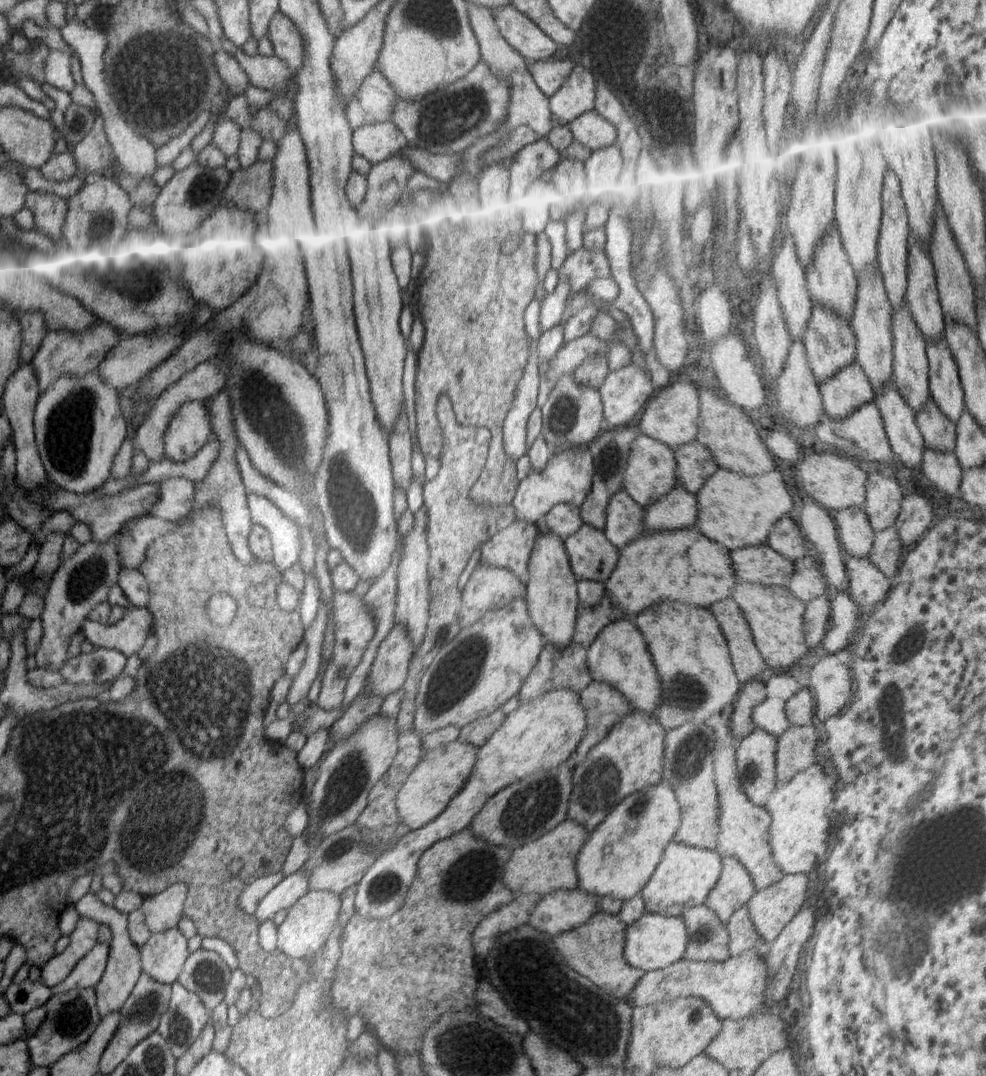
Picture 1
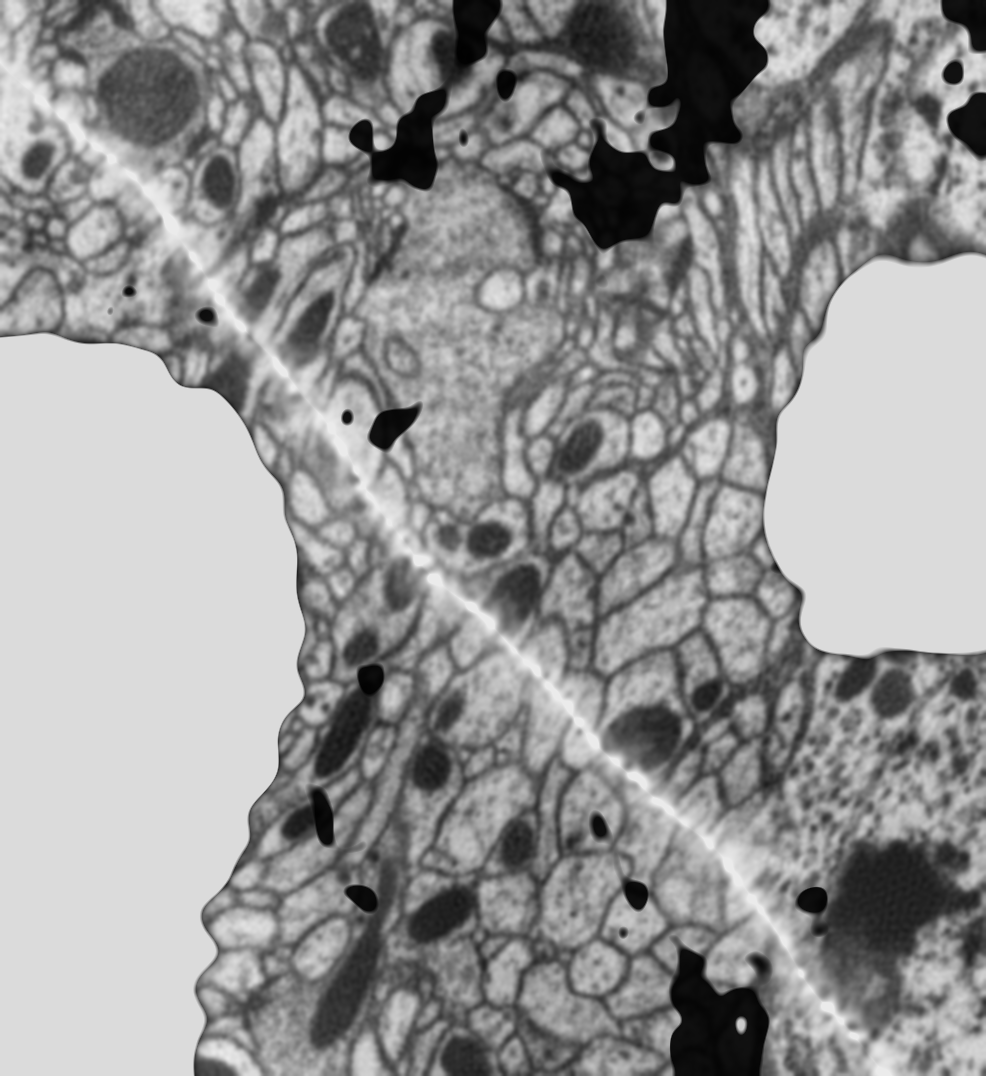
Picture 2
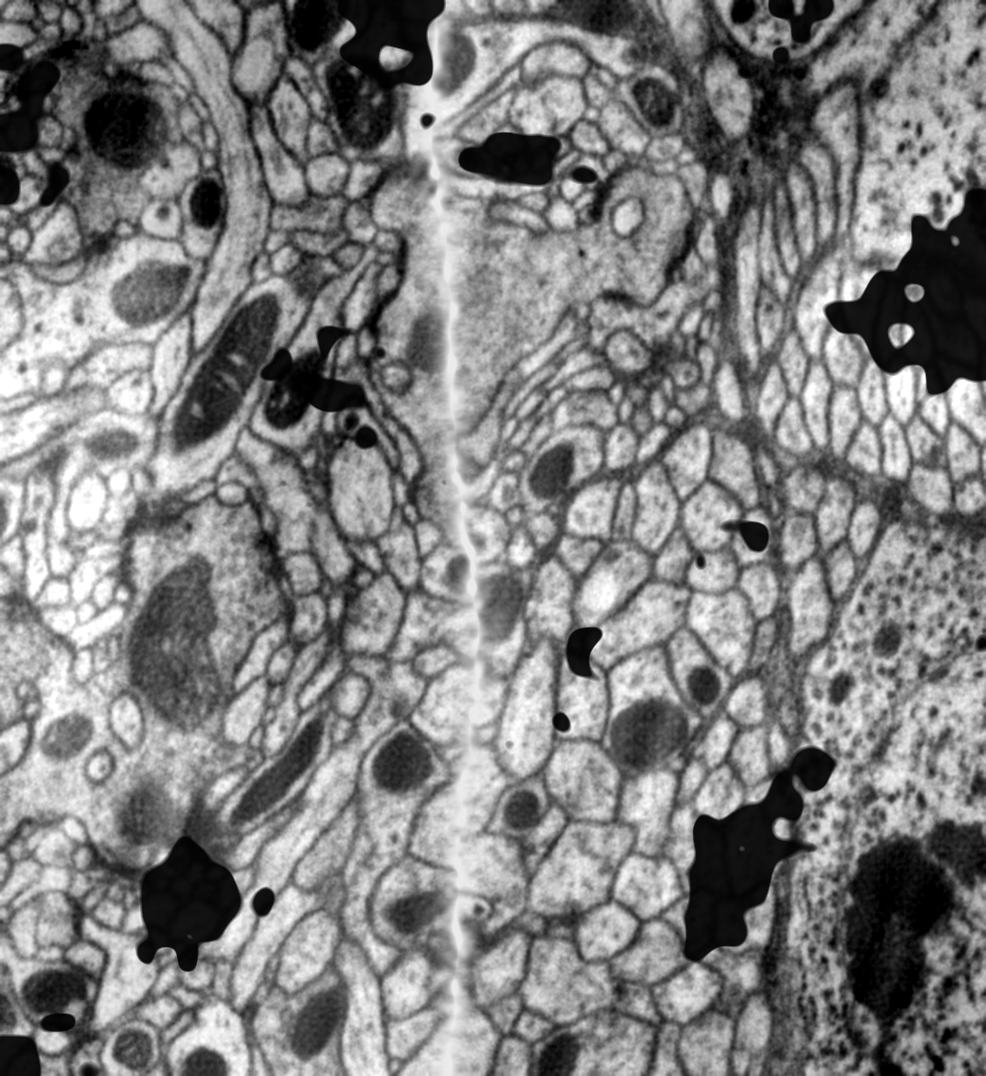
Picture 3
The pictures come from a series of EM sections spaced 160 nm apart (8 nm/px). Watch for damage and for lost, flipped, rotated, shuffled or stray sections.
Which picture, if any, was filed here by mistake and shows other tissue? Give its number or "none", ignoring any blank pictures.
none

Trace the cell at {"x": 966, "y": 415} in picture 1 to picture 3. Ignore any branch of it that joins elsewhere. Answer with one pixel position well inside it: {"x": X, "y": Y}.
{"x": 963, "y": 461}

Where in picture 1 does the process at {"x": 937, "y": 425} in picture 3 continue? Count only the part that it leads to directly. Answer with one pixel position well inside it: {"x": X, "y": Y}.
{"x": 944, "y": 377}

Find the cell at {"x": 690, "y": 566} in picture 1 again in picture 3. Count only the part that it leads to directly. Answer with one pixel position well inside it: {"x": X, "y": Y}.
{"x": 660, "y": 608}

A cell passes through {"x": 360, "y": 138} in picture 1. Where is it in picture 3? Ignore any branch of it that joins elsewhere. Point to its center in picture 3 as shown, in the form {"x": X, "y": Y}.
{"x": 326, "y": 175}

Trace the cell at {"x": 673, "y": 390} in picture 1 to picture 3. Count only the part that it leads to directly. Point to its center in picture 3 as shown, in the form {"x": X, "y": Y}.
{"x": 687, "y": 459}

